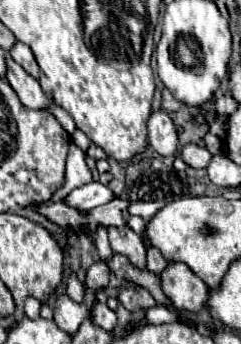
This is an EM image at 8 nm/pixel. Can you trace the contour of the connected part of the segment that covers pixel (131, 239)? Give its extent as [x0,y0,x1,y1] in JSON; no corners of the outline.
[109,227,147,269]

